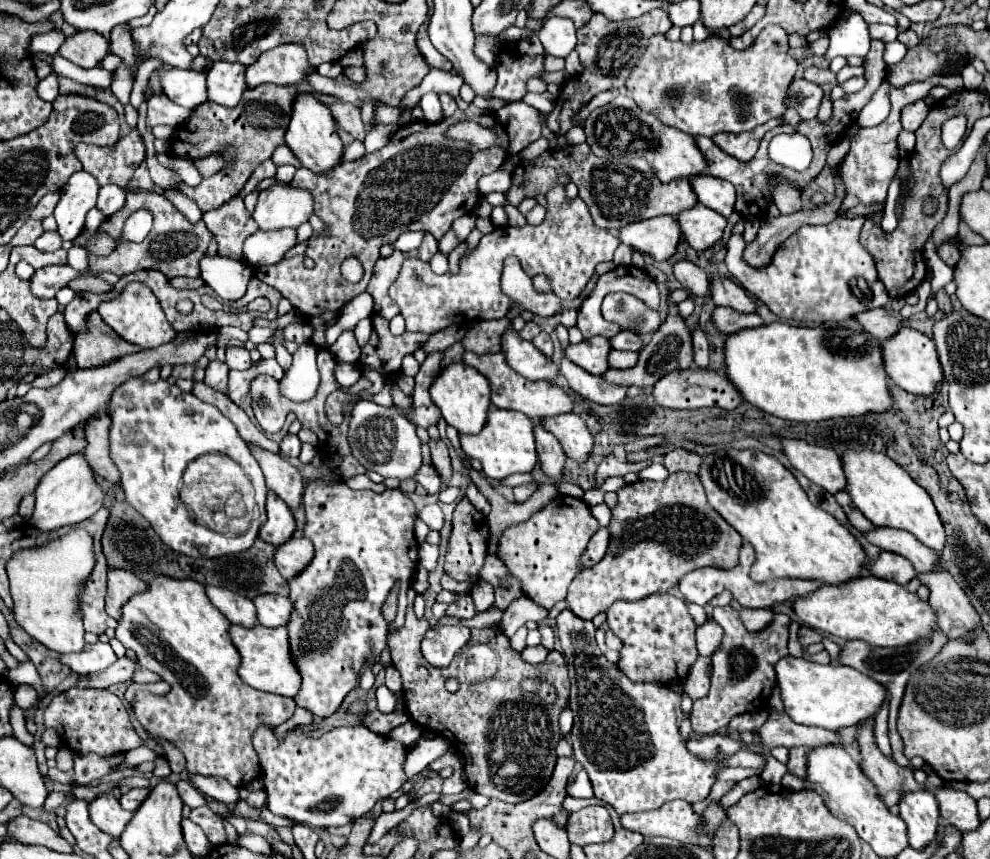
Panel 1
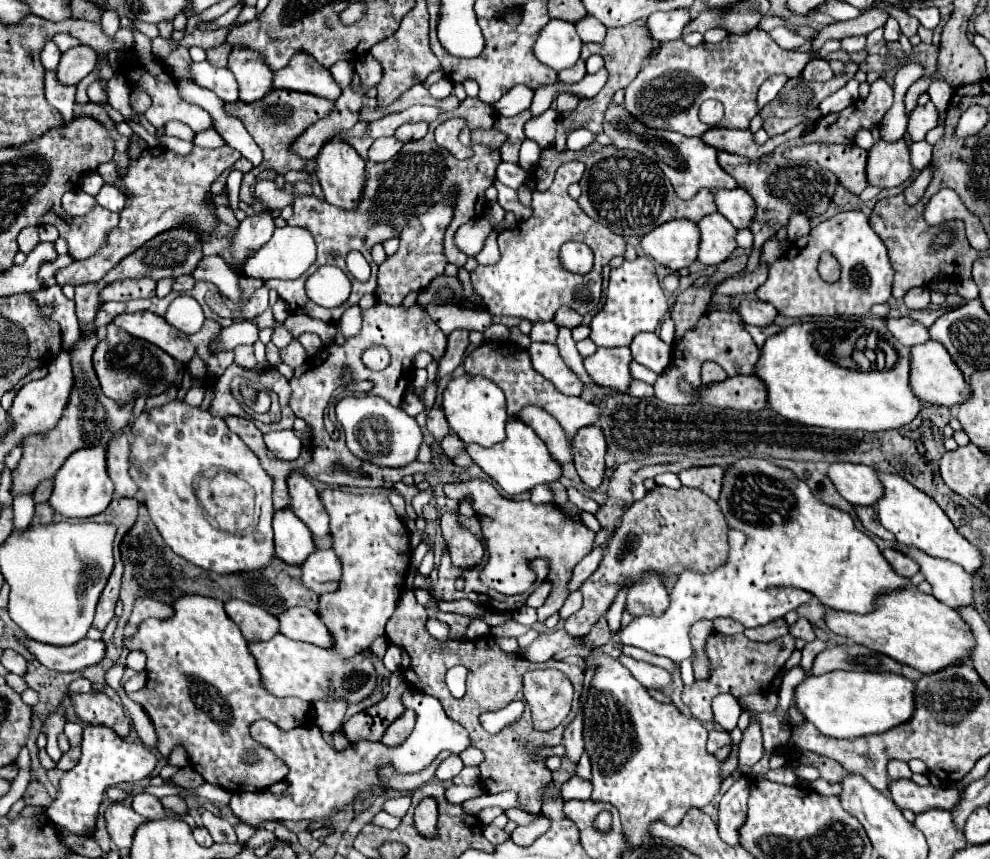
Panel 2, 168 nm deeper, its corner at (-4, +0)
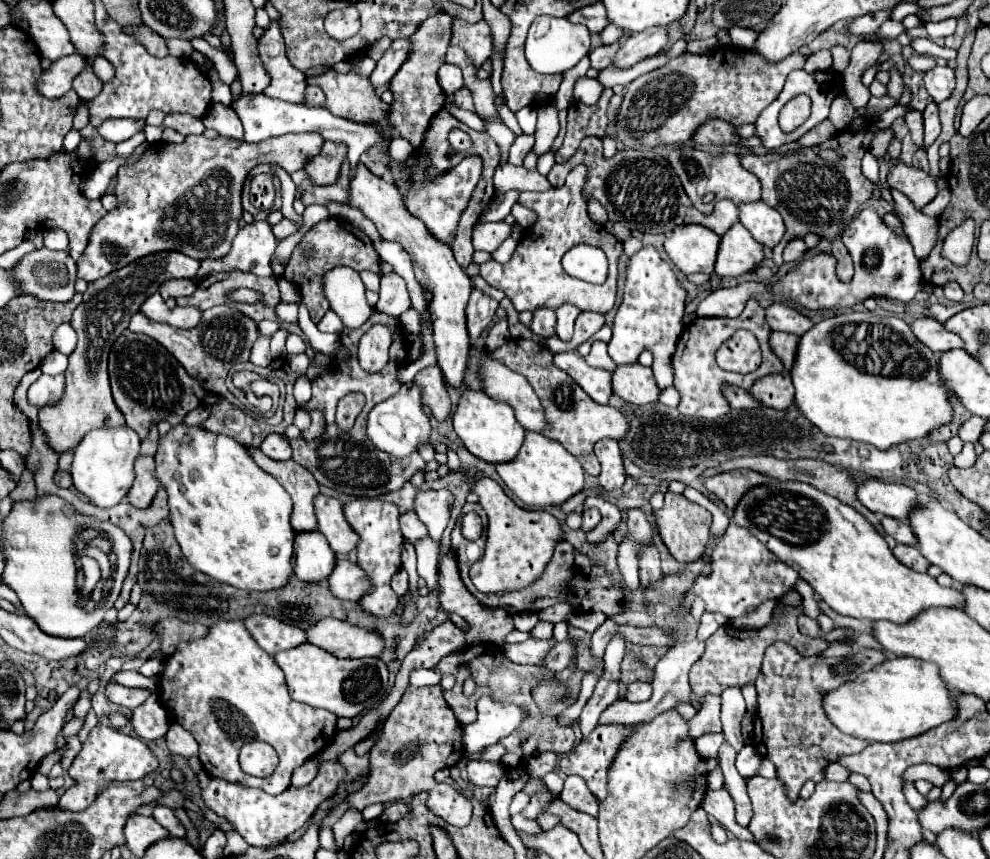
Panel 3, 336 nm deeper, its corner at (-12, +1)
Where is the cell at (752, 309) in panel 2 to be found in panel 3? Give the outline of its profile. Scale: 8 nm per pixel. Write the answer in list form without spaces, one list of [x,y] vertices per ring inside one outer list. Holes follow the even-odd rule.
[[[772,303],[766,309],[766,321],[772,331],[788,331],[794,335],[802,335],[812,327],[810,319],[806,319],[786,303]]]

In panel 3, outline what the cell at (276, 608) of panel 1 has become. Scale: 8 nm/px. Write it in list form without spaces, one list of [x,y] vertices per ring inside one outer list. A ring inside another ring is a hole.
[[[320,619],[306,629],[310,643],[326,649],[336,657],[378,657],[384,649],[382,637],[374,631],[354,627],[340,619]]]

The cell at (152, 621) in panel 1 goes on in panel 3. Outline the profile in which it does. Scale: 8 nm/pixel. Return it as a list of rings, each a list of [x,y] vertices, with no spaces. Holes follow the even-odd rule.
[[[216,621],[216,625],[208,629],[208,635],[200,639],[180,641],[176,645],[176,651],[164,659],[164,671],[158,677],[156,693],[162,705],[166,707],[166,711],[172,715],[172,721],[180,723],[198,741],[200,761],[208,775],[248,787],[258,787],[270,795],[278,795],[284,789],[288,789],[292,771],[300,767],[304,761],[308,761],[310,757],[314,757],[318,751],[322,751],[336,733],[334,713],[292,701],[292,697],[288,695],[282,669],[276,665],[272,655],[264,653],[264,649],[258,647],[258,643],[250,637],[242,621]],[[250,741],[264,741],[274,745],[280,757],[276,771],[260,781],[246,775],[238,765],[238,751],[244,743]]]

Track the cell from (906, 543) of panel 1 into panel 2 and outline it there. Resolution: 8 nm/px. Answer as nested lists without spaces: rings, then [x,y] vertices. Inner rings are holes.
[[[904,550],[904,554],[920,562],[920,572],[932,584],[932,594],[946,606],[960,610],[964,606],[974,606],[972,576],[952,562],[940,562],[940,558],[928,558],[920,550]]]

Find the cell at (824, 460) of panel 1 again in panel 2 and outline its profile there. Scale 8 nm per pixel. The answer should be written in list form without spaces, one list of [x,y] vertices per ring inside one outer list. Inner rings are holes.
[[[832,464],[828,476],[840,496],[854,506],[876,506],[884,496],[878,474],[864,464]]]

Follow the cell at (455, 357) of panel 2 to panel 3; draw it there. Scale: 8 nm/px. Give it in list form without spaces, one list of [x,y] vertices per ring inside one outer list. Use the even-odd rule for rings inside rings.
[[[474,289],[466,307],[466,321],[468,321],[468,335],[470,335],[470,343],[474,347],[476,339],[482,335],[482,331],[488,329],[494,313],[498,309],[498,301],[484,295],[482,291]]]

